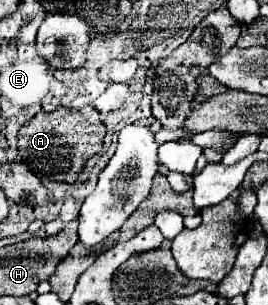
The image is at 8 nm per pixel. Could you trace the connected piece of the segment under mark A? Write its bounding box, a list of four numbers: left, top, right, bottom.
[19,106,105,184]

